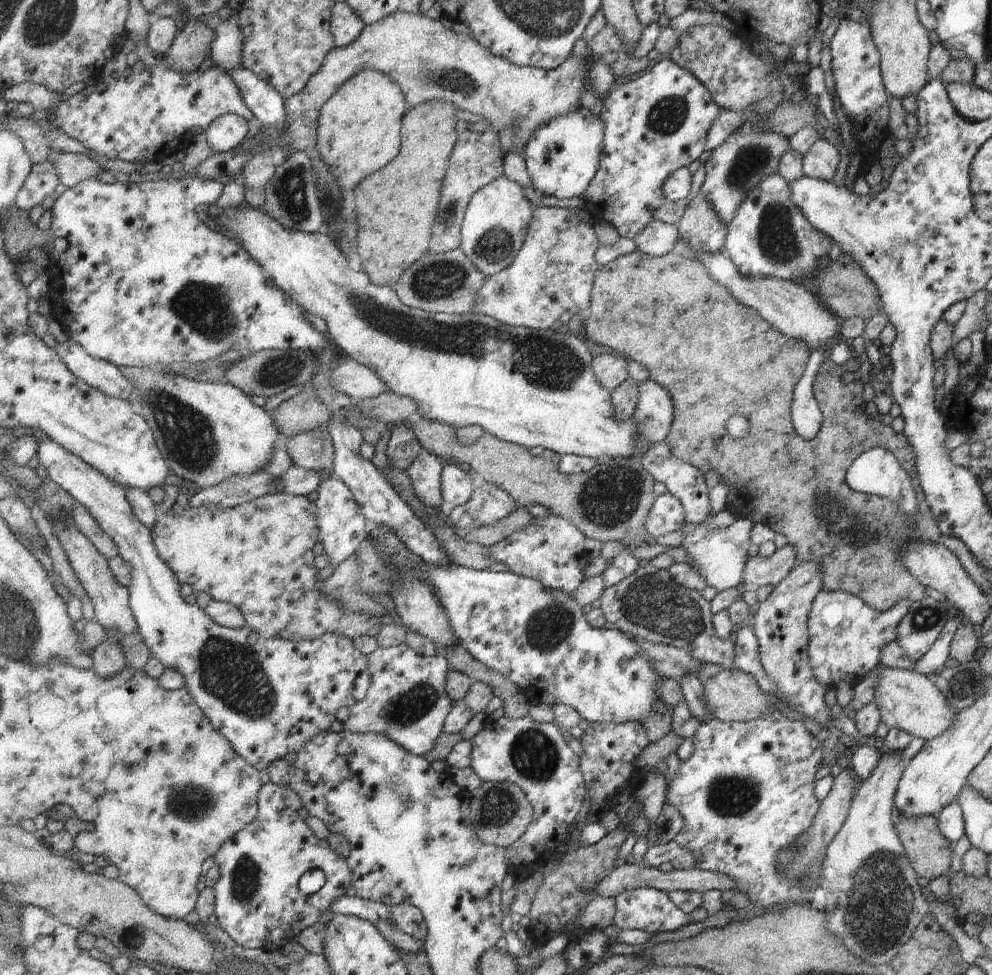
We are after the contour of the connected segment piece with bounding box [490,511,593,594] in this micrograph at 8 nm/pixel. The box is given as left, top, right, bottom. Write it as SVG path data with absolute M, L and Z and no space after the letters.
M549 511L545 518L535 517L527 528L490 547L491 558L507 565L515 574L537 579L553 590L571 594L586 579L585 568L593 558L593 554L585 548L585 537L571 520Z

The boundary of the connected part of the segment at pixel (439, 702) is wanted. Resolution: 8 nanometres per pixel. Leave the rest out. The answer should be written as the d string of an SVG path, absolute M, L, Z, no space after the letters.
M407 643L392 647L381 647L367 655L371 668L371 686L365 700L357 702L348 709L349 716L343 722L347 731L355 733L385 734L417 756L426 757L433 752L437 739L444 733L448 714L453 710L452 698L447 690L447 678L452 668L446 654L423 656L415 652Z

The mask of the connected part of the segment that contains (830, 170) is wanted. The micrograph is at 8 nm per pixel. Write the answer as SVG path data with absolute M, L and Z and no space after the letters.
M824 135L813 142L811 148L803 155L803 175L831 183L838 163L837 146L828 135Z

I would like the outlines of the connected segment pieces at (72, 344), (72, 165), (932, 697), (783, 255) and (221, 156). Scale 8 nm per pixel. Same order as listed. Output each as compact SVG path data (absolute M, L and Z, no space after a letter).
M71 337L58 344L56 351L69 370L79 378L85 379L93 388L125 400L134 394L134 385L123 376L121 368L112 362L91 356L81 344L71 340Z
M51 149L49 159L55 164L60 174L61 183L67 187L74 187L84 180L93 178L105 180L111 175L105 168L99 166L91 156L83 153L57 152Z
M879 664L877 686L873 702L880 714L880 722L897 728L923 741L943 734L955 722L957 710L949 707L938 688L926 676L915 671L892 669Z
M769 174L737 206L737 212L727 224L723 251L745 278L778 278L793 281L807 274L814 275L817 271L815 261L827 256L829 244L829 238L823 232L815 230L806 218L803 218L801 210L791 202L789 188L784 178L779 174Z
M393 12L381 22L366 25L363 34L353 44L333 48L327 54L321 72L311 78L305 90L284 98L287 110L285 128L262 126L257 134L239 146L239 151L212 152L186 177L201 176L225 185L233 182L238 174L244 176L245 166L255 160L255 152L259 152L261 146L267 146L270 154L277 150L294 153L317 148L321 109L345 82L363 70L376 70L391 76L401 86L409 110L437 99L482 116L490 123L491 130L497 133L505 128L514 128L511 149L514 152L527 146L539 126L579 110L581 96L589 85L589 72L584 59L579 56L569 57L559 68L551 70L517 66L511 60L493 54L477 39L445 28L437 19L421 13Z

